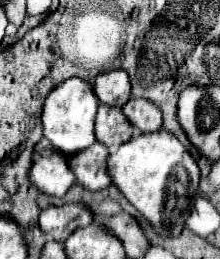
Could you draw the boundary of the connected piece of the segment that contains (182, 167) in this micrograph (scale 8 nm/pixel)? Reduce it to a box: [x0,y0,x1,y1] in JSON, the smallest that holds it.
[107,129,199,235]

